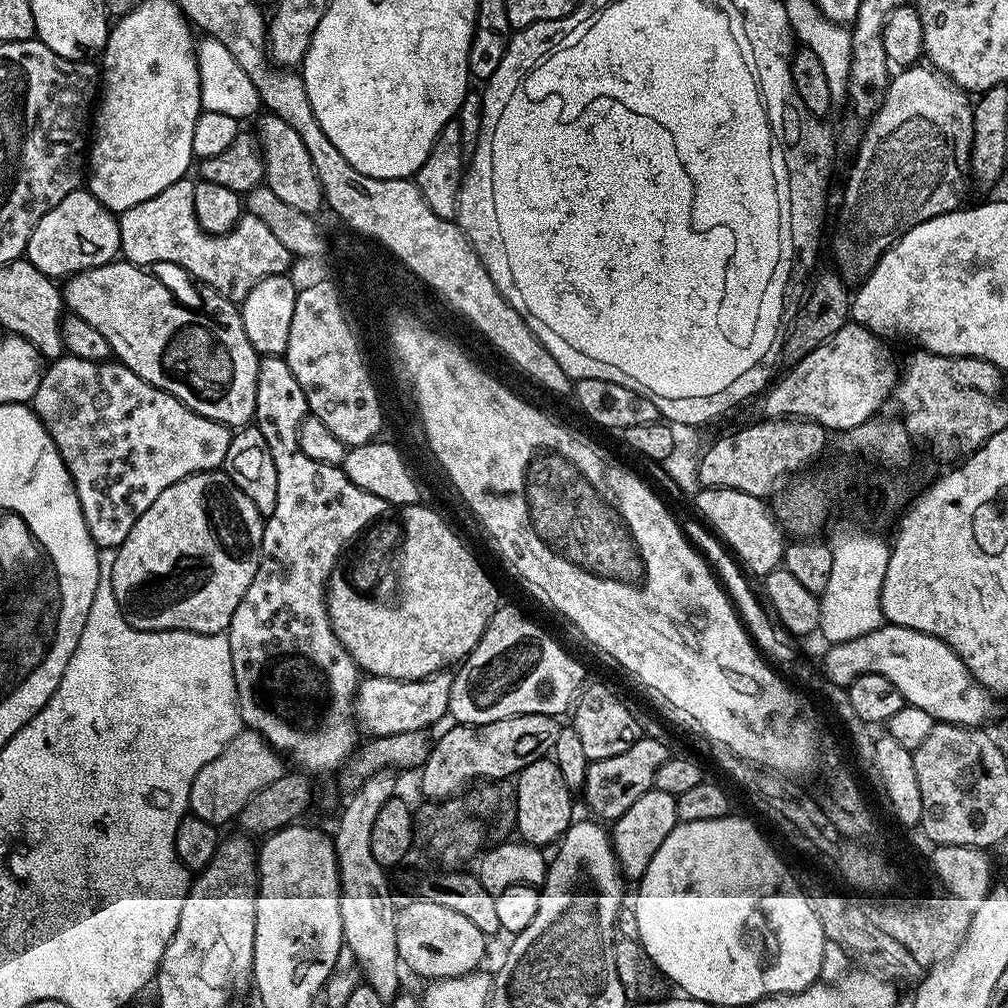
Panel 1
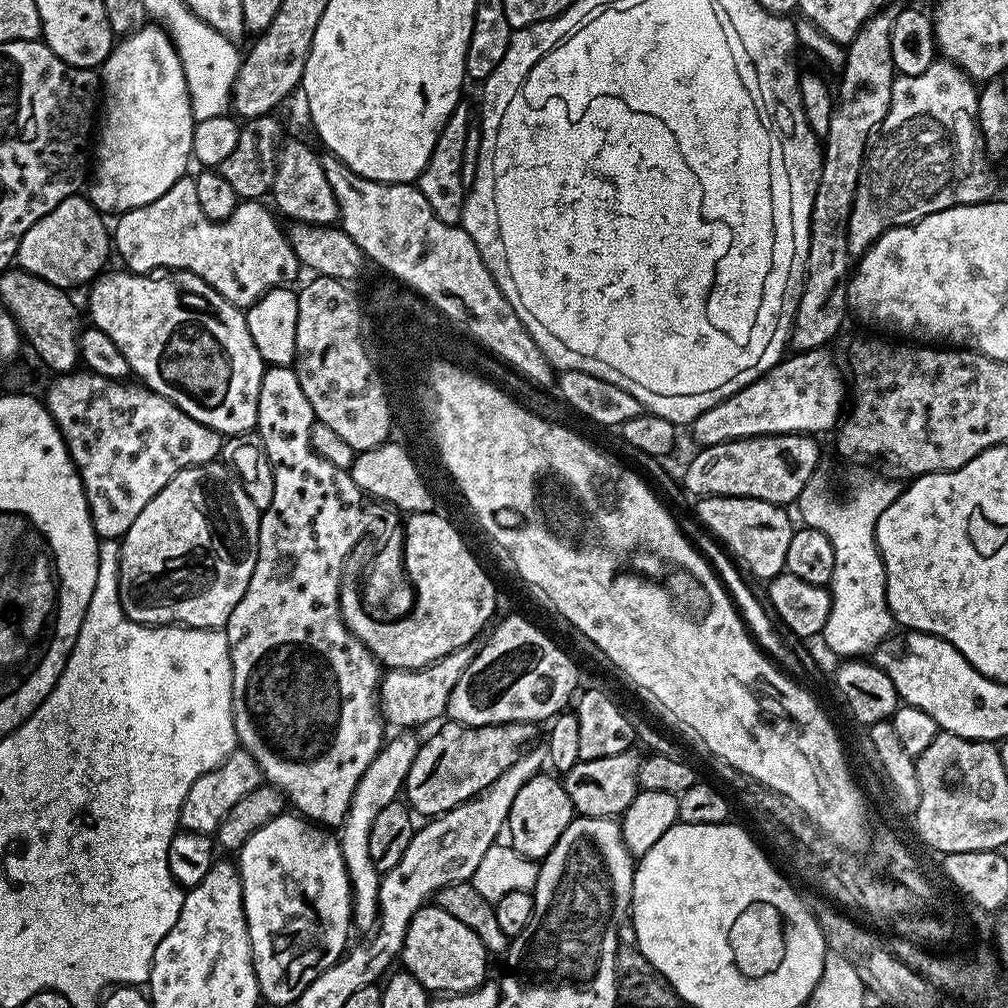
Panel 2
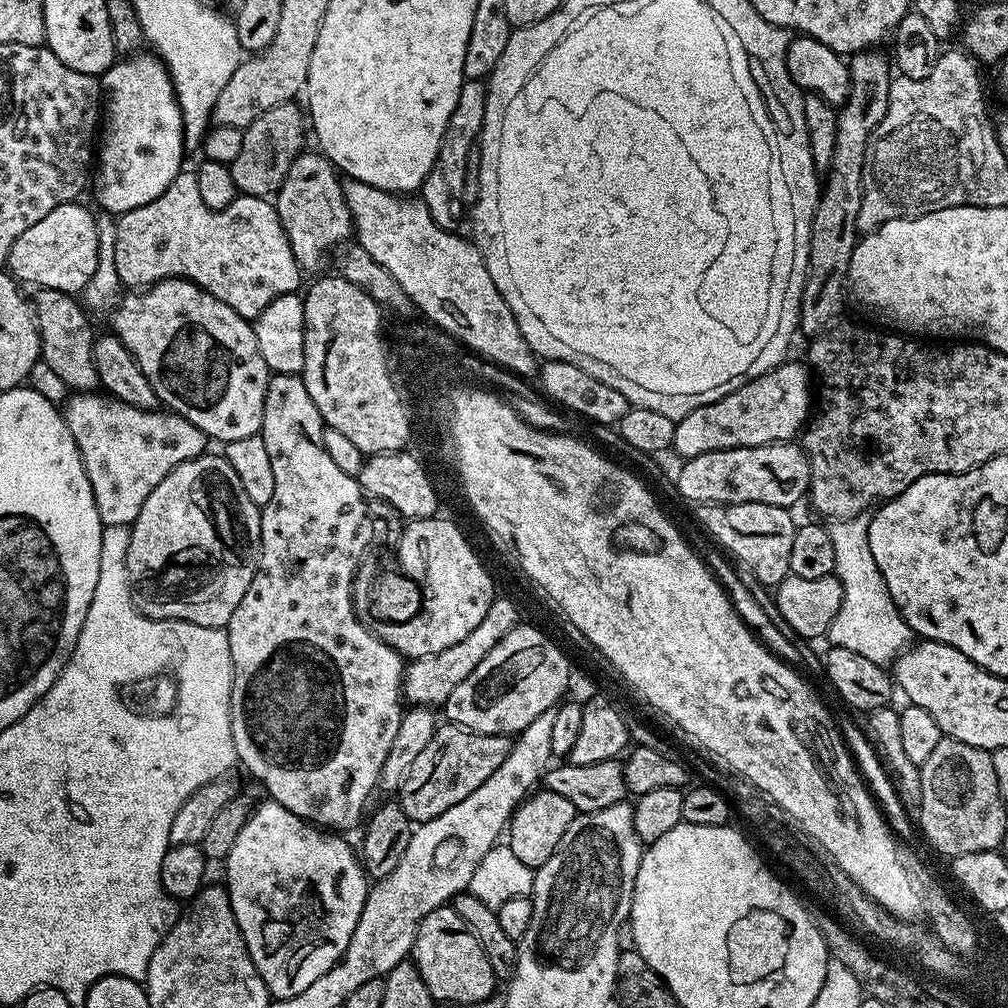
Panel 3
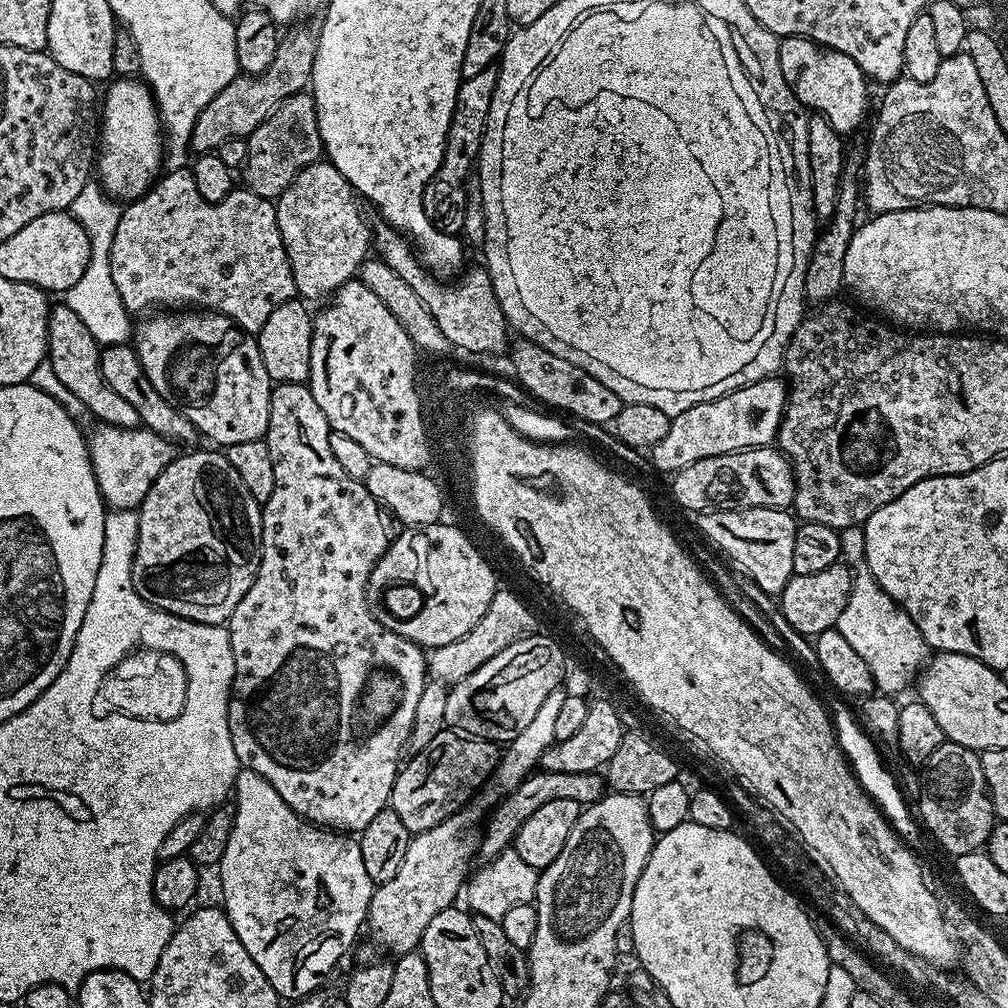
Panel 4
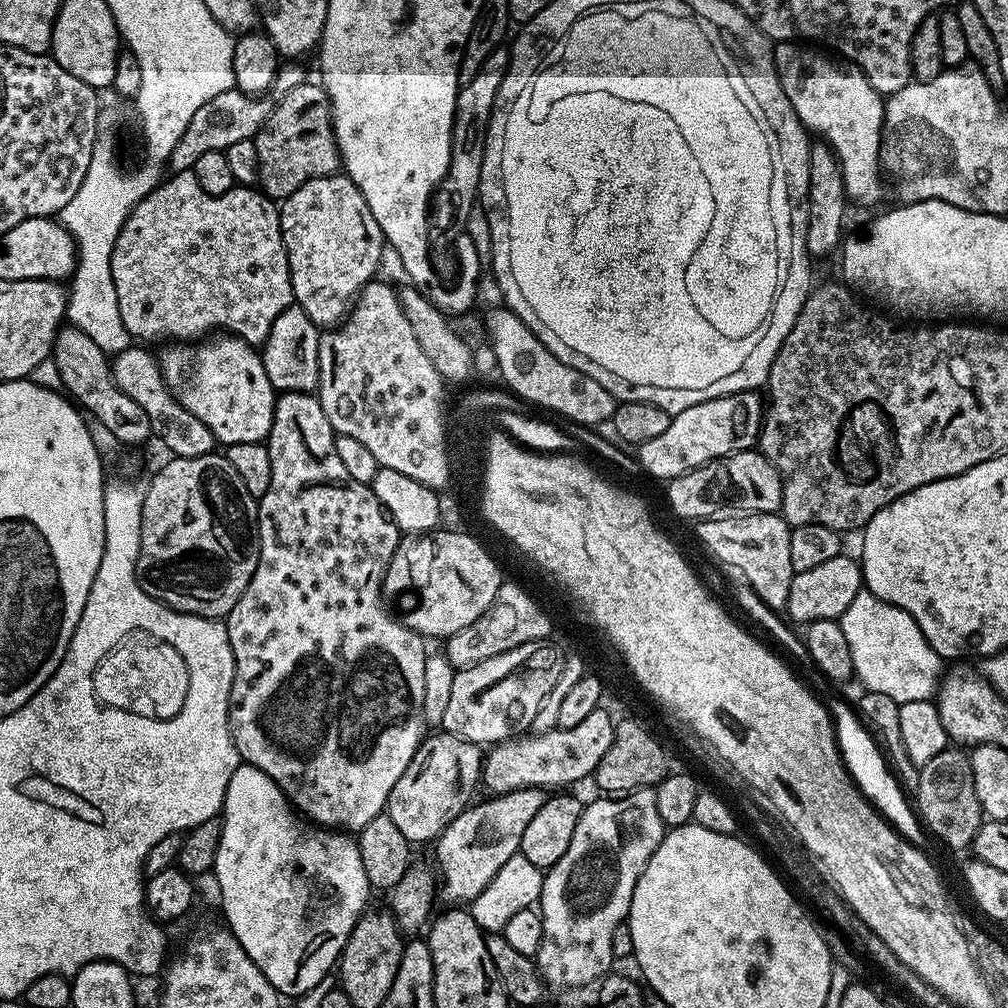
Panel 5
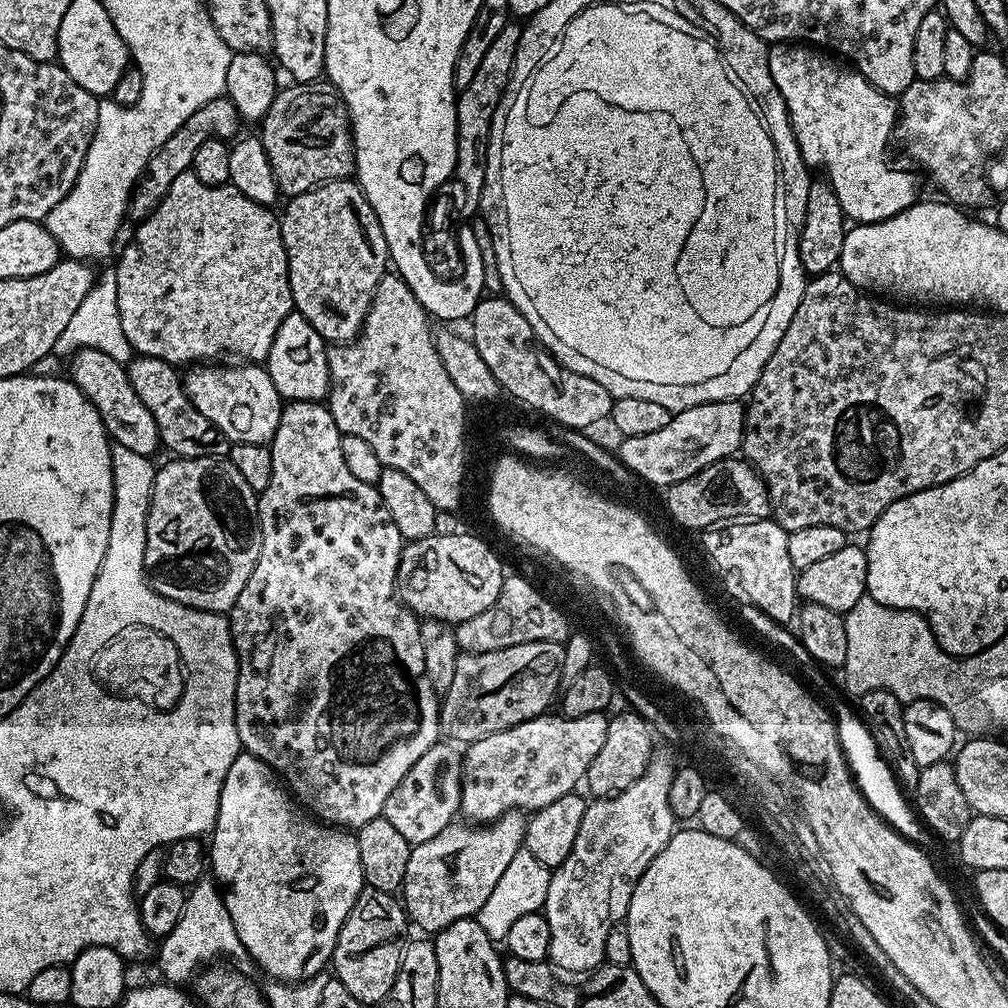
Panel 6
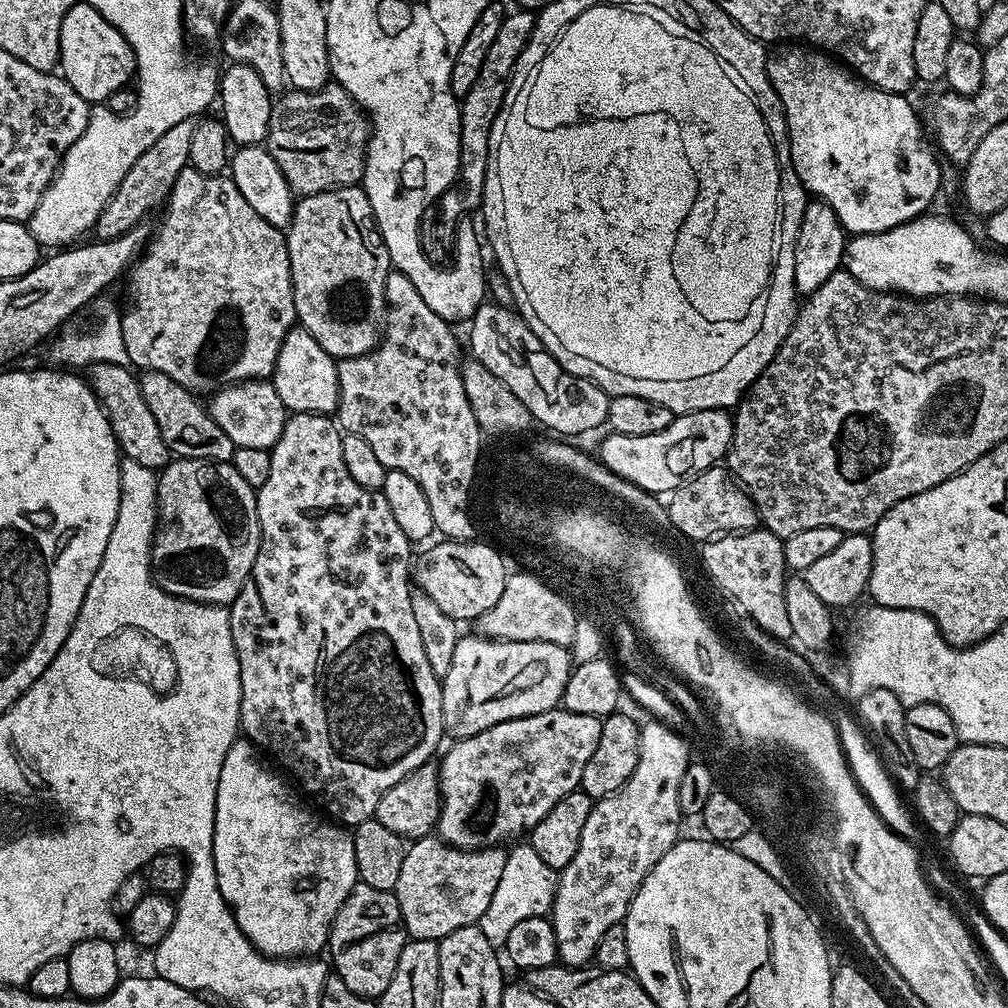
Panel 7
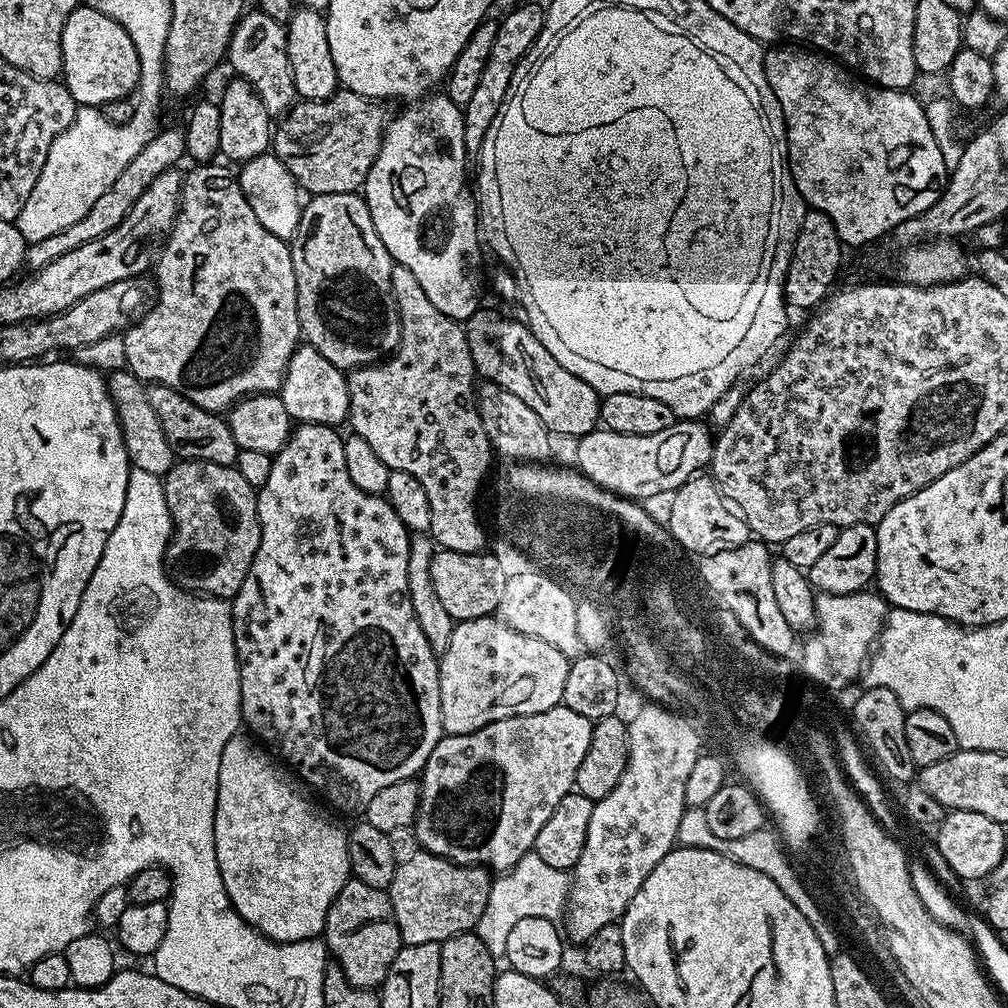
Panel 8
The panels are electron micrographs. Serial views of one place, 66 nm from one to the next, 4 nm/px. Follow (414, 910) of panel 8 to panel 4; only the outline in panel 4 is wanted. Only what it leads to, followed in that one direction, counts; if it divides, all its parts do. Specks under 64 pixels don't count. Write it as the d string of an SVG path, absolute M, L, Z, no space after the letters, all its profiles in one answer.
M537 770L526 777L514 791L503 797L504 801L492 812L488 825L484 828L484 841L478 844L478 852L484 858L491 858L504 851L515 841L518 830L538 806L546 806L546 802L554 802L558 798L566 798L578 802L581 806L595 804L606 792L606 780L599 771L595 772L546 772Z

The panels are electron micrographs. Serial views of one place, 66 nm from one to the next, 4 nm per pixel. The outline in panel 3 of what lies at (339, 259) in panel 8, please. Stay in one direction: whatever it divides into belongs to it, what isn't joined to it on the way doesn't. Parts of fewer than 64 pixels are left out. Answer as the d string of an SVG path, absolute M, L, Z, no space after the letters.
M305 150L294 158L290 170L286 170L286 178L274 197L274 203L301 269L318 267L327 258L328 251L330 256L333 250L339 249L353 235L352 215L346 206L341 177L327 156L319 151Z

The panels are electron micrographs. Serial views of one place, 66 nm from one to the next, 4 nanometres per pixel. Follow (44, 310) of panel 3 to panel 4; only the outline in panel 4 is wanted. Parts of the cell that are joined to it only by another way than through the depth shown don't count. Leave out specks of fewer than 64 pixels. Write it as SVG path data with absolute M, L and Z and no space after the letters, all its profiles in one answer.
M65 302L53 303L48 313L48 351L47 367L52 367L56 380L77 400L84 404L88 412L93 412L97 421L119 428L141 427L140 415L130 402L125 402L110 386L106 386L106 378L102 378L100 369L101 345L96 343L93 334L87 330L82 319Z

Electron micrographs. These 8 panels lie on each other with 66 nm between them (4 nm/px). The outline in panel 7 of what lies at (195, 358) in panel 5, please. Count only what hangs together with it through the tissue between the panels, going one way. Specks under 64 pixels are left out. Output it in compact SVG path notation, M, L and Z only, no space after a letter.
M267 379L243 380L240 384L229 384L228 387L219 389L211 400L210 411L214 422L218 422L222 430L226 430L237 448L258 446L270 450L278 442L289 417L282 398L278 398L278 390Z

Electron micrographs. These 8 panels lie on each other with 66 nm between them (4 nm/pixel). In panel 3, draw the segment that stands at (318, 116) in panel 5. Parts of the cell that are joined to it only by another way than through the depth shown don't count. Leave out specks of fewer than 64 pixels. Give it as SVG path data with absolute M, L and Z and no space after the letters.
M289 102L274 106L266 110L266 114L254 118L254 122L243 129L242 150L238 150L238 158L234 158L230 165L237 193L272 198L280 191L286 170L290 170L294 158L306 148L306 112L298 105L299 103Z

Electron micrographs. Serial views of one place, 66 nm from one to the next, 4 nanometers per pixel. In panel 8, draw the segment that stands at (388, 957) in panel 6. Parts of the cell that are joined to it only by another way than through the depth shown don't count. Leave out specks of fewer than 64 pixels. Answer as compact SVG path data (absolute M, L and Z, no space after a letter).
M349 878L342 890L338 890L326 914L322 939L331 959L339 964L347 980L354 982L354 986L379 989L402 947L400 931L394 919L394 906L387 891Z

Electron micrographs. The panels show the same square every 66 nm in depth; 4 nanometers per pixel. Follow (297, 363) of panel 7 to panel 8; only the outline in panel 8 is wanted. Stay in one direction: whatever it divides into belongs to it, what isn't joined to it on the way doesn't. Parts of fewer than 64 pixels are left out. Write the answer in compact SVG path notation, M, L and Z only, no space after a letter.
M307 342L301 343L297 347L296 353L290 358L288 369L284 375L284 383L280 385L278 395L282 406L286 406L286 414L300 424L340 426L340 423L343 425L348 419L350 394L348 393L347 375L330 362L326 362L326 358L322 358L322 354L318 354L318 350L314 350Z

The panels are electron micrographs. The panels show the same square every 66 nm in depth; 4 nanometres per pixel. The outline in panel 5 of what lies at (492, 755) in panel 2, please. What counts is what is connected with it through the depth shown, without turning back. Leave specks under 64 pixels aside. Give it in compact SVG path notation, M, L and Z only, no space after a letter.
M442 730L434 736L425 737L410 766L394 784L385 808L385 813L394 826L402 830L409 845L435 841L444 828L469 807L476 784L478 788L482 778L483 757L484 752L479 745L450 732Z

